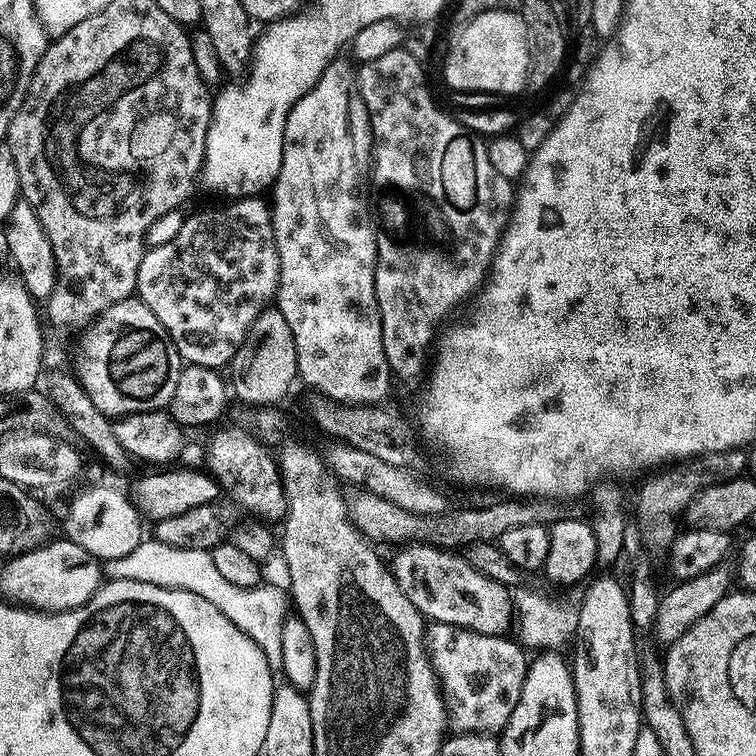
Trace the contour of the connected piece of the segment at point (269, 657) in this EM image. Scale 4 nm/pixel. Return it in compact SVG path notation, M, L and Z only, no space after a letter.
M144 538L140 544L131 550L130 554L117 560L109 560L106 572L113 576L116 582L150 582L150 586L157 588L177 588L198 594L206 598L238 630L242 630L261 649L265 663L273 670L282 669L282 626L280 621L280 595L285 593L282 589L265 583L255 588L234 586L234 582L222 578L222 574L214 567L212 553L209 550L194 550L193 548L175 548L166 546L154 538Z

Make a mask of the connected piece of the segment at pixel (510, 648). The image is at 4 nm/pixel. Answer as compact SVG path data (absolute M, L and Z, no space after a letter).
M431 623L426 630L426 647L428 655L432 661L432 667L435 668L437 677L442 685L443 691L446 693L447 699L452 700L456 705L451 705L450 716L456 724L460 727L461 731L467 732L487 732L489 734L499 733L510 722L510 714L514 714L514 706L518 706L518 698L522 694L522 686L524 685L524 679L528 673L528 665L530 663L529 657L526 655L525 649L521 647L515 639L507 640L508 636L501 634L499 636L487 636L481 632L472 632L469 628L456 628L453 624L438 624Z

